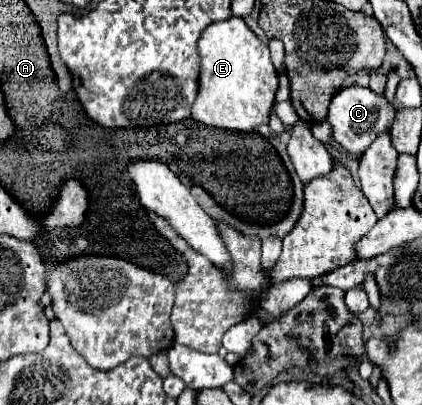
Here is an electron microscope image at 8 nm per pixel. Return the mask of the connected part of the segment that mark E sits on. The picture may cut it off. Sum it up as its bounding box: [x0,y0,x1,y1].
[192,17,278,133]

